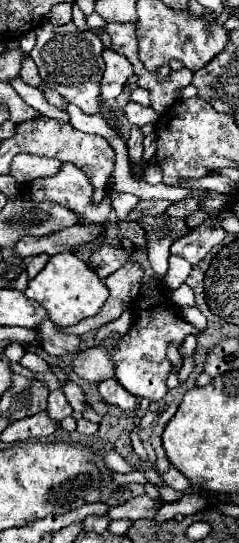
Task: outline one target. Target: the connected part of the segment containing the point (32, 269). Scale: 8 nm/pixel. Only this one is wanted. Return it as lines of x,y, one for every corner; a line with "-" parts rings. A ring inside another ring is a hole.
38,254
38,256
32,256
32,258
24,258
24,264
26,264
26,270
28,270
28,278
32,280
48,262
48,254

